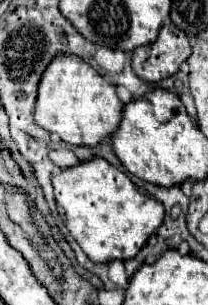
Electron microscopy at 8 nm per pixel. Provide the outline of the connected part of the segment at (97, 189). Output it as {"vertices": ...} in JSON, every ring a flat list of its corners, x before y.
{"vertices":[[91,157,53,175,55,201,65,215,65,227,93,263,131,259,163,223,163,207,139,193,135,183,101,157]]}

